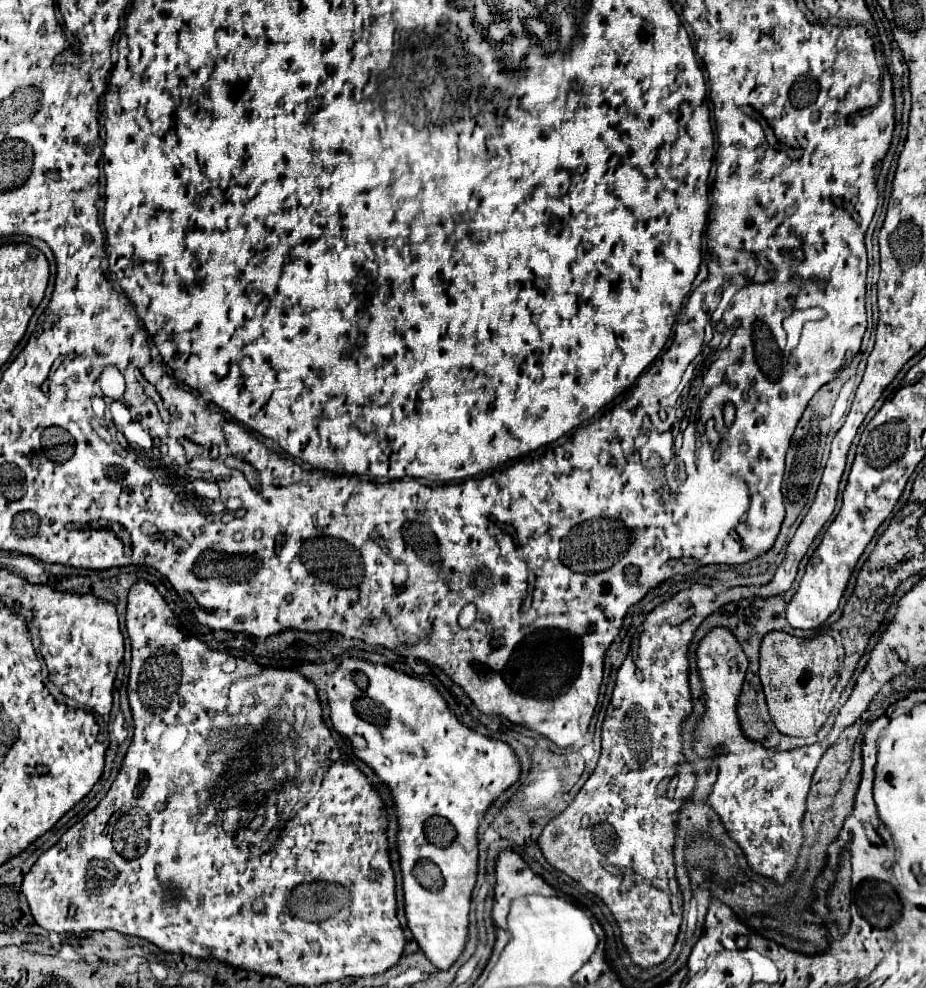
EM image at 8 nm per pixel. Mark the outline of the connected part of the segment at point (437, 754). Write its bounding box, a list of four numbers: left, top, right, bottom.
[326,657,522,969]

